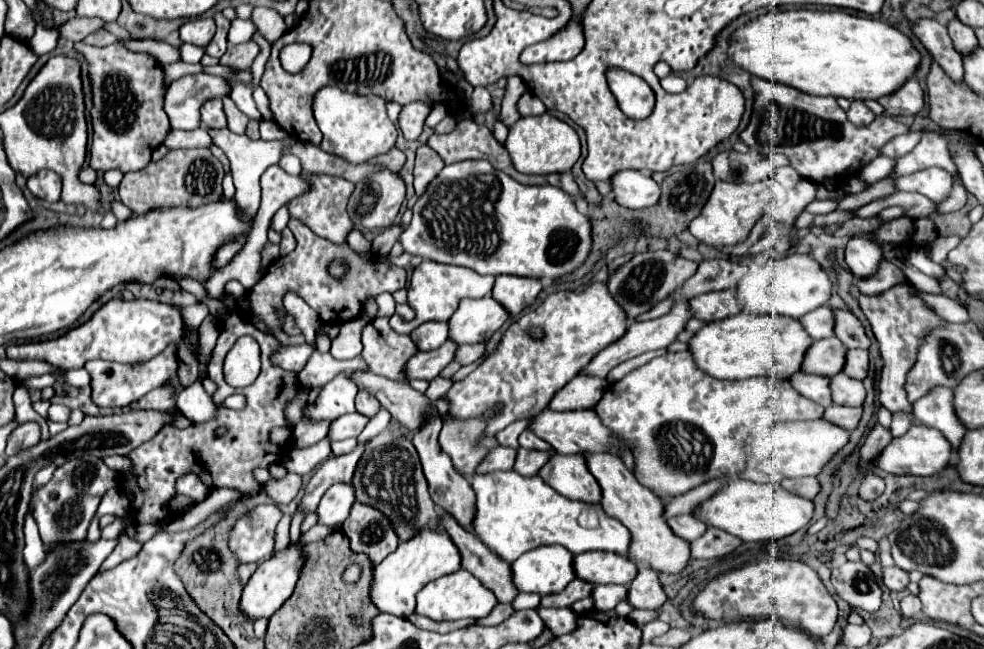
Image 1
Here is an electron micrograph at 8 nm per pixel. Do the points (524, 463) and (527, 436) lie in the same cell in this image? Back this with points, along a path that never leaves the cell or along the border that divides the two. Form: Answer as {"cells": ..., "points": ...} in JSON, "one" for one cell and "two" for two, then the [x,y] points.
{"cells":"two","points":[[520,447],[526,448],[527,450],[538,450],[541,452],[552,453]]}

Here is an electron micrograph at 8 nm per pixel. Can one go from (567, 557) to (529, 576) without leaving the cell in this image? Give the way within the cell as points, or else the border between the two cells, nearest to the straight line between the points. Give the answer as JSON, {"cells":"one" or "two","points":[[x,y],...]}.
{"cells":"one","points":[[546,564],[538,576]]}

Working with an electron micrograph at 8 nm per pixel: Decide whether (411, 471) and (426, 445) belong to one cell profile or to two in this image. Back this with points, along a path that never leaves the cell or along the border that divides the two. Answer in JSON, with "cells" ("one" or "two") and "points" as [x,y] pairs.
{"cells":"two","points":[[411,436],[412,443],[419,453],[425,478],[427,478],[429,483],[431,498],[439,510]]}

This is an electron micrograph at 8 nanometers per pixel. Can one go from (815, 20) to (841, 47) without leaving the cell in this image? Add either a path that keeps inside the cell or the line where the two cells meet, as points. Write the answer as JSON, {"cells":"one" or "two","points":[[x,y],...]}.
{"cells":"one","points":[[829,36]]}

